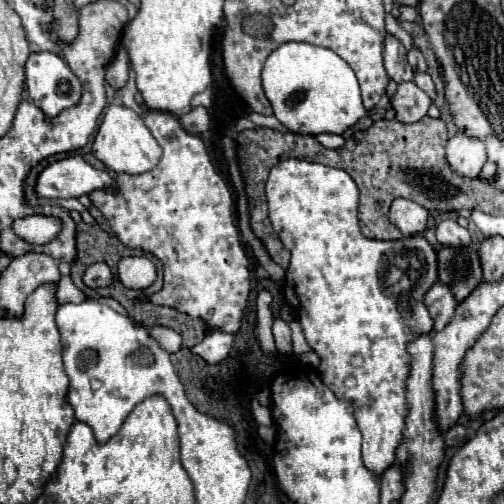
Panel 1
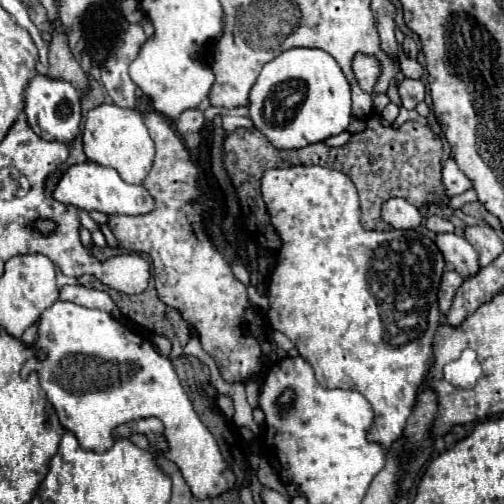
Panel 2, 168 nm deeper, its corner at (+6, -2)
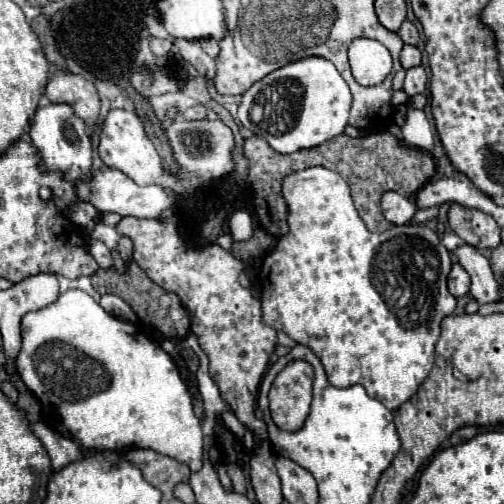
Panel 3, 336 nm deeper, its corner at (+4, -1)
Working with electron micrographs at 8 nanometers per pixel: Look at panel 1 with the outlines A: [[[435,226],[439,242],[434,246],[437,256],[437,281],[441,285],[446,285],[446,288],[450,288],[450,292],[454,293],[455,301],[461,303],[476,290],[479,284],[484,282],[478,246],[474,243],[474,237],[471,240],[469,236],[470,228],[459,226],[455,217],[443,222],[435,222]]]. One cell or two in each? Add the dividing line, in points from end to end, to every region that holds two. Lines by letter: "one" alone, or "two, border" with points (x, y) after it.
A: two, border (439, 243), (455, 246), (465, 246), (473, 243)

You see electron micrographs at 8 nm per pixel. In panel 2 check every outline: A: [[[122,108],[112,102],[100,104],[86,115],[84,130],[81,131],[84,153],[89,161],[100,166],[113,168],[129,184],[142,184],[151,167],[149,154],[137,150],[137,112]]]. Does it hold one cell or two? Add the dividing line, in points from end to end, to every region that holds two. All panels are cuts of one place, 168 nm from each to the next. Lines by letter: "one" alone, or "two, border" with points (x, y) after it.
A: one

